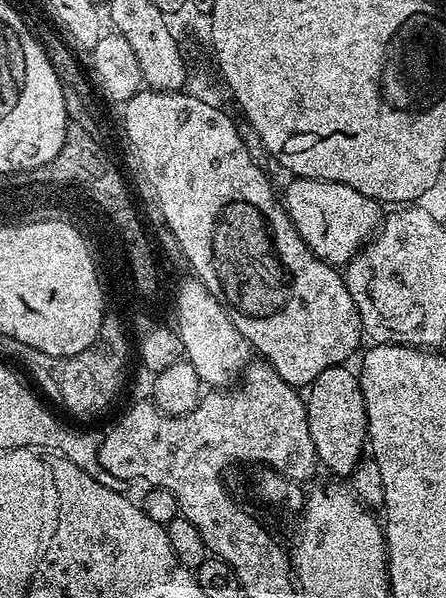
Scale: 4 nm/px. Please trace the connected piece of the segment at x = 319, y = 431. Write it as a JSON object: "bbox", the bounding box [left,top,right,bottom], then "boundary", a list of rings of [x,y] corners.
{"bbox":[306,366,368,478],"boundary":[[[336,366],[326,368],[309,386],[306,393],[309,434],[313,438],[315,459],[331,472],[343,478],[350,477],[360,459],[365,456],[368,447],[367,411],[365,398],[359,385],[359,377],[350,367]]]}

